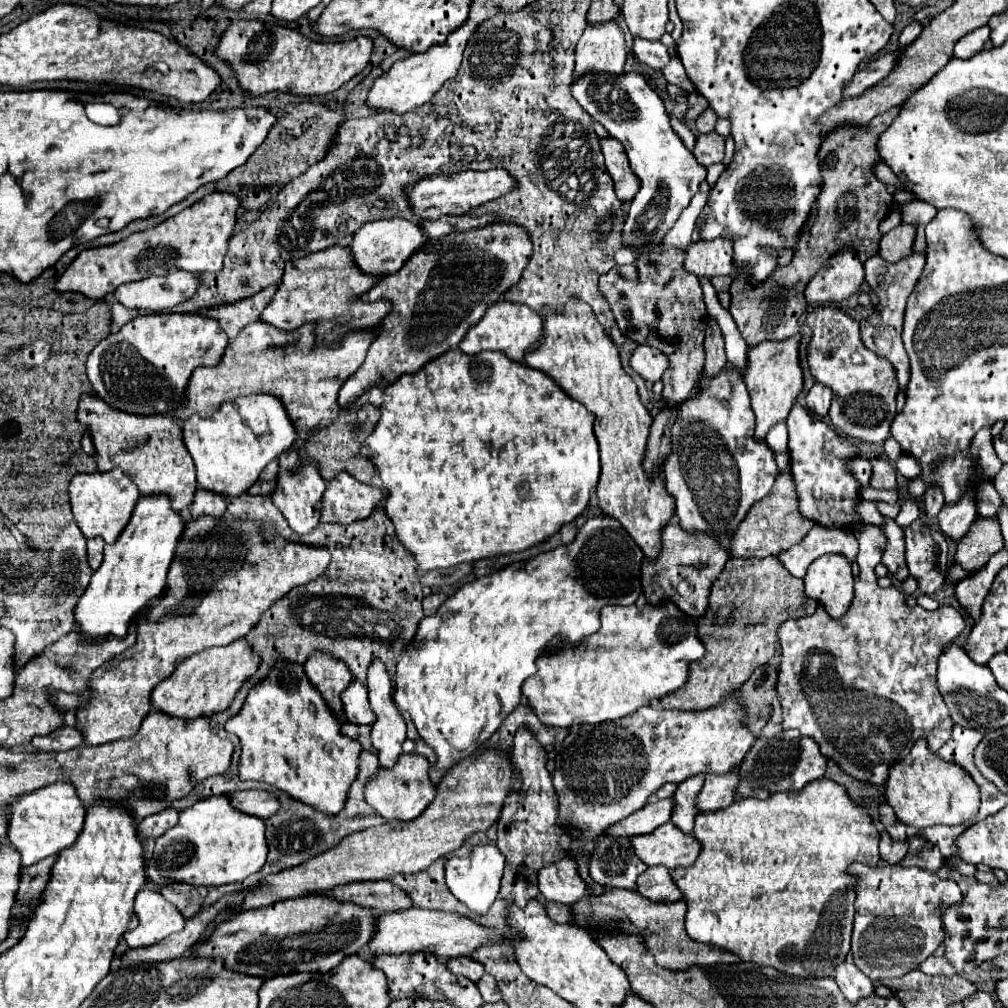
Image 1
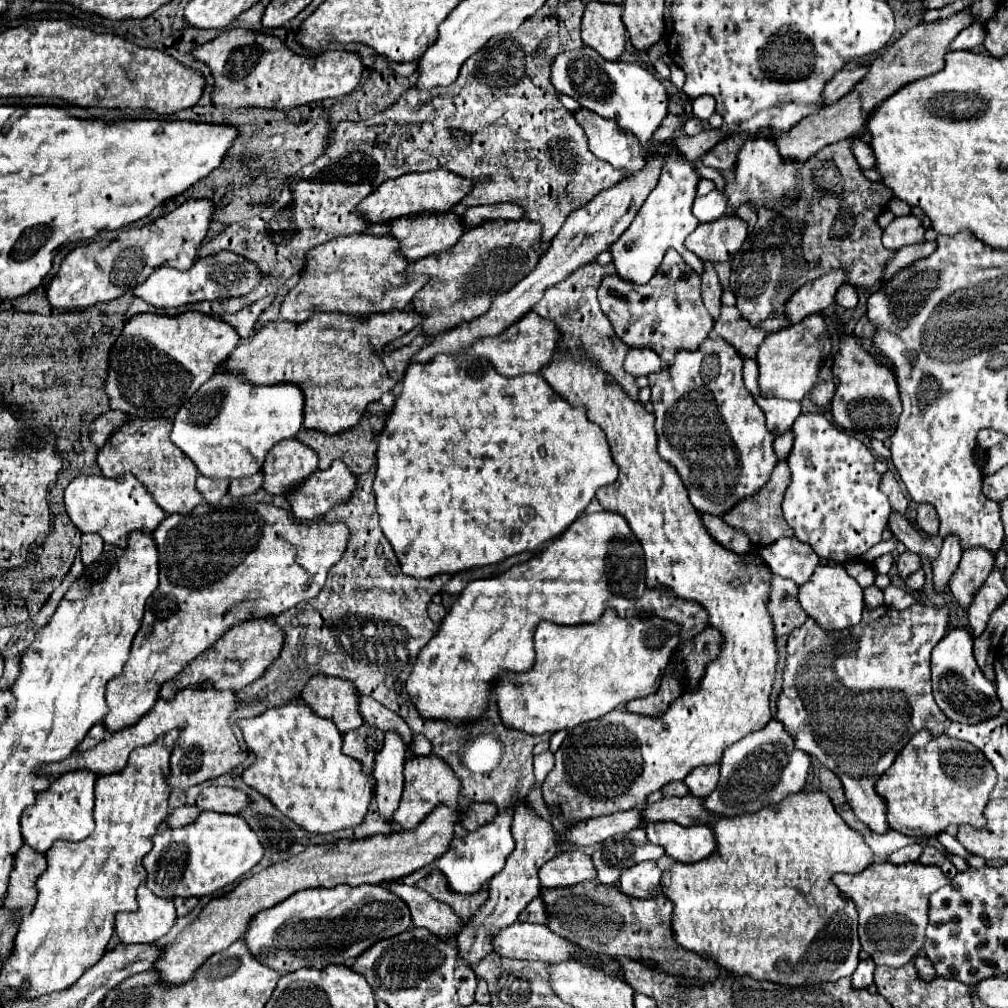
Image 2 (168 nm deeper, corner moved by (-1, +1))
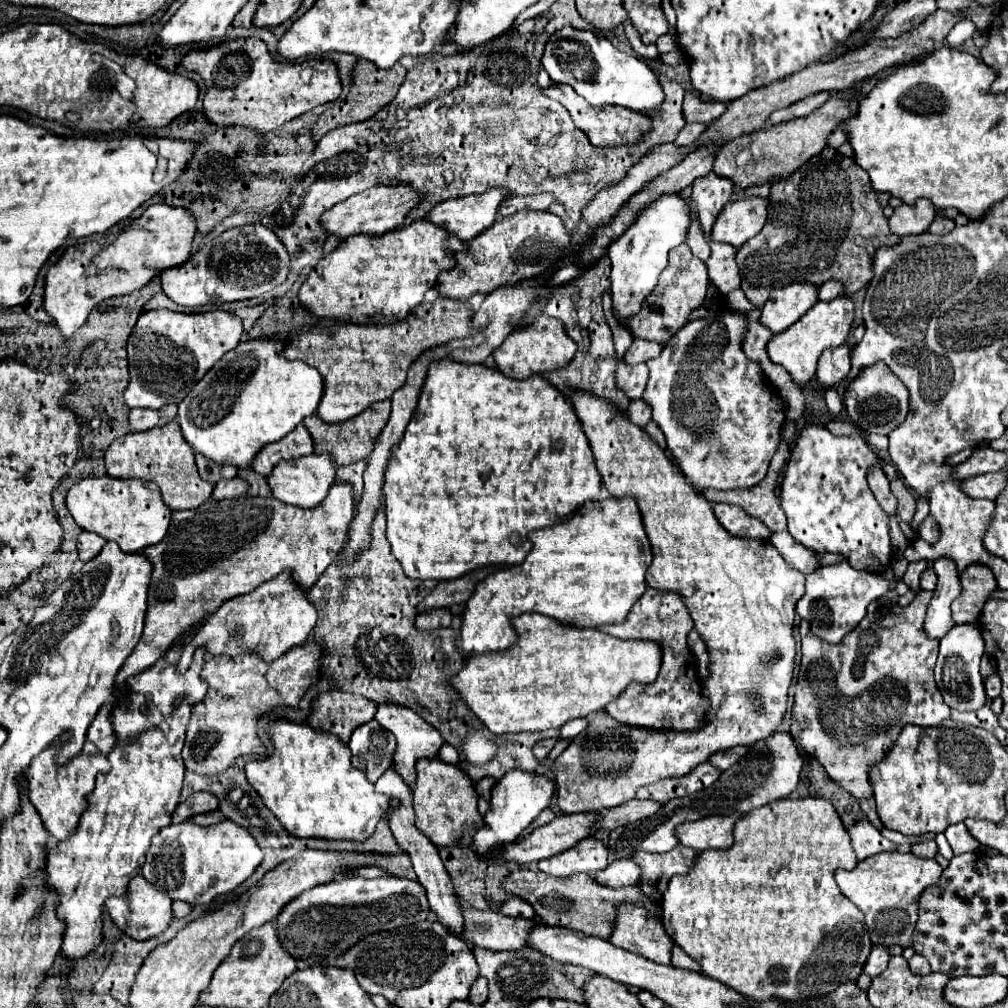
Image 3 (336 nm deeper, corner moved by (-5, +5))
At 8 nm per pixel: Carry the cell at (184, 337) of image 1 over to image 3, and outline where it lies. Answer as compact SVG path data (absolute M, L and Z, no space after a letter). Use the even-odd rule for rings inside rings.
M169 309L145 311L139 315L129 341L127 341L127 361L129 361L129 385L123 393L125 405L161 409L169 403L179 403L195 387L195 381L203 377L225 353L239 345L243 333L243 323L237 315L227 311L203 311L203 313L179 313Z

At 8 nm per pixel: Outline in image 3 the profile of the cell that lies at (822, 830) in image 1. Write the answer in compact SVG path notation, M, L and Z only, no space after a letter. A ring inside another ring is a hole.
M821 797L779 799L779 801L773 801L765 807L759 807L755 811L743 815L733 827L733 837L735 837L735 841L729 849L725 849L725 851L711 849L705 855L695 857L695 865L689 869L687 875L671 877L671 881L663 893L663 925L665 925L665 931L669 933L669 937L689 957L693 957L701 965L701 969L707 977L717 979L717 981L725 983L727 987L735 989L737 993L741 993L745 997L753 997L757 1001L765 1001L769 997L777 997L777 999L785 999L785 1001L799 1001L799 999L807 999L807 997L815 997L815 995L825 995L825 993L831 993L831 989L835 989L835 985L841 985L843 981L849 981L851 977L859 977L873 945L871 945L871 939L867 933L867 925L863 921L863 913L851 901L847 901L847 897L839 891L839 887L835 885L835 879L833 879L835 869L839 869L839 867L855 869L855 865L859 863L855 849L851 845L849 831L843 827L833 805Z

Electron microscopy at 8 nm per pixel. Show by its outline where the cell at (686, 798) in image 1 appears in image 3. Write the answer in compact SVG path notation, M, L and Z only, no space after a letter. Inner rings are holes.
M739 747L739 749L727 749L727 751L713 753L713 755L709 757L709 763L711 763L713 767L717 767L719 771L725 771L725 769L729 769L743 753L747 753L747 749L749 749L749 747Z

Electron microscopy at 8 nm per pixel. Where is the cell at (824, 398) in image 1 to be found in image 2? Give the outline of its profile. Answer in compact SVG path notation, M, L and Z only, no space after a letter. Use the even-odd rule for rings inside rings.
M823 381L811 389L811 401L819 407L827 407L833 399L835 393L835 383L833 381Z

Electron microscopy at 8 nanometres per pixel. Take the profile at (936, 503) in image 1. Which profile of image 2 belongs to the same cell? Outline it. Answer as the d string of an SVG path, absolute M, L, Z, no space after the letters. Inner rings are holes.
M919 505L917 507L917 525L925 535L935 535L939 529L939 519L937 513L931 505Z

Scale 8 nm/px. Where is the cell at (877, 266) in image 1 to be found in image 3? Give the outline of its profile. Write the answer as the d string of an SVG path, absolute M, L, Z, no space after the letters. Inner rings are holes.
M935 217L933 225L931 225L927 231L929 231L929 233L933 233L933 235L947 235L953 227L955 227L955 223L953 223L951 219L941 219L941 217Z

